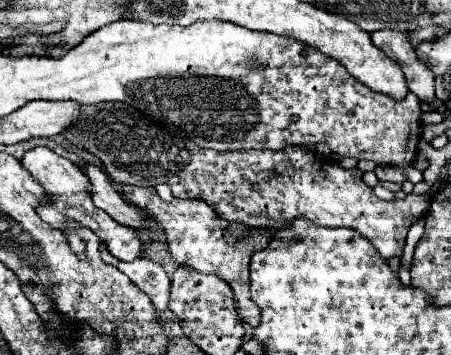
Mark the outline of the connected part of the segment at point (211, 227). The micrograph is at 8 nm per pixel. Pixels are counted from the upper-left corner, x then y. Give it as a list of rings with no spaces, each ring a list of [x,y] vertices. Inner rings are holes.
[[[122,186],[122,192],[124,192],[126,202],[134,204],[136,208],[148,210],[148,216],[154,218],[154,222],[166,232],[168,248],[178,264],[190,266],[202,274],[216,274],[222,280],[226,280],[236,296],[236,308],[242,320],[248,322],[250,326],[258,326],[260,310],[250,298],[250,268],[248,266],[250,266],[252,254],[268,246],[272,238],[270,228],[258,228],[258,230],[250,228],[254,230],[250,238],[234,238],[234,234],[226,234],[226,226],[230,226],[230,222],[218,218],[218,214],[214,214],[214,210],[202,200],[174,198],[172,202],[162,202],[154,188],[138,188],[138,186]]]

